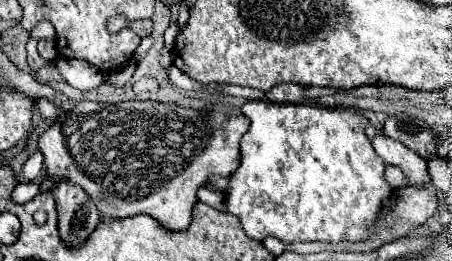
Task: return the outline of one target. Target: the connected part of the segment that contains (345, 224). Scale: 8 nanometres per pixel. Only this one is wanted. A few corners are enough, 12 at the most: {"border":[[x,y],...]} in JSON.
{"border":[[246,102],[226,212],[358,242],[392,196],[354,110]]}

